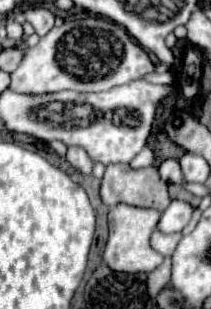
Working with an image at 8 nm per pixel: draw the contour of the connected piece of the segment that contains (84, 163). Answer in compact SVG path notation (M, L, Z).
M70 147L68 153L66 153L66 157L68 157L68 161L70 161L70 165L72 165L74 169L82 171L84 175L90 175L90 173L92 173L94 161L90 161L88 153L86 153L82 147Z

